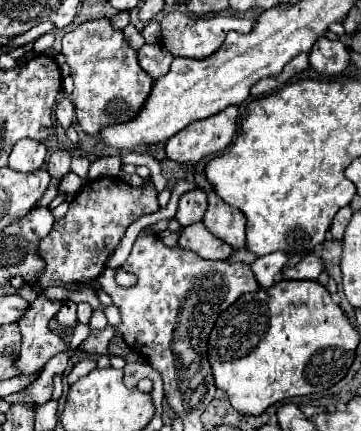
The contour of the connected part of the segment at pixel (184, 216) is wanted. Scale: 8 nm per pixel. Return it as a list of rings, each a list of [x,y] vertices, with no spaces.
[[[193,190],[181,196],[179,210],[177,210],[177,220],[181,226],[191,226],[195,222],[201,222],[207,212],[207,196],[203,190]]]

